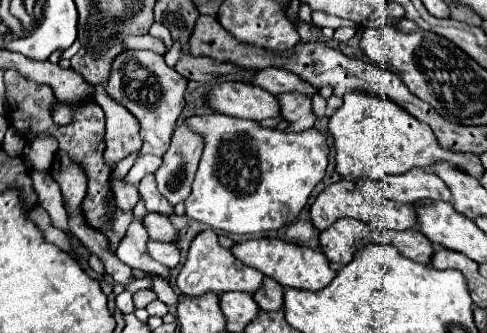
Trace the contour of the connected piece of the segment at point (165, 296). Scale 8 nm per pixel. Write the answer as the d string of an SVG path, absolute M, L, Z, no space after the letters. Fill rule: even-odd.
M148 275L148 277L154 281L154 291L158 293L158 299L164 301L168 307L174 307L178 303L178 295L172 291L172 287L160 277L154 277L154 275Z

